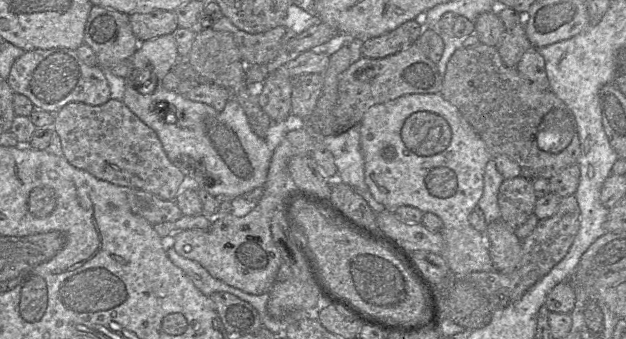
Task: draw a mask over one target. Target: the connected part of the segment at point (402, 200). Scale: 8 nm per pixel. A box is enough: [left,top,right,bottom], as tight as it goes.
[360,93,494,277]

